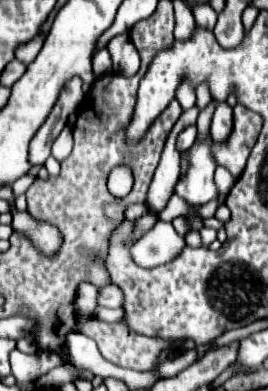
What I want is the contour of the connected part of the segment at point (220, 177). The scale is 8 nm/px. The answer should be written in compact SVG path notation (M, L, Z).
M218 166L215 170L214 181L218 191L225 195L228 194L228 191L232 189L232 185L234 185L234 177L230 175L230 171L226 171L226 169L221 166Z

